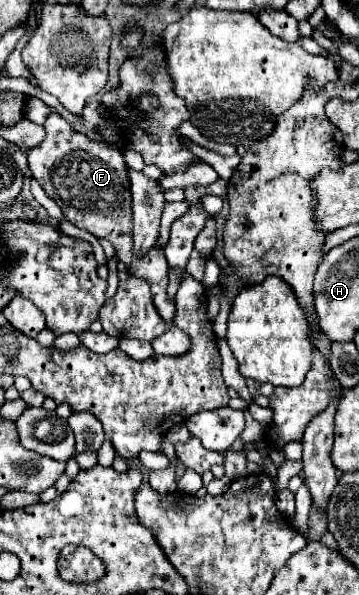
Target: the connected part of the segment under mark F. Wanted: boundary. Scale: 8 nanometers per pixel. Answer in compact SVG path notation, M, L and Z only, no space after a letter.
M56 112L48 114L44 130L44 142L28 150L28 166L32 176L40 182L44 192L60 206L68 222L94 234L96 238L106 238L114 246L118 260L128 266L130 276L142 278L150 284L154 306L160 316L166 322L172 322L174 302L170 302L166 296L168 262L162 244L154 244L146 252L146 256L136 256L132 252L132 208L128 202L128 174L124 174L126 162L122 158L122 152L104 142L92 142L92 138L74 132L72 126Z

